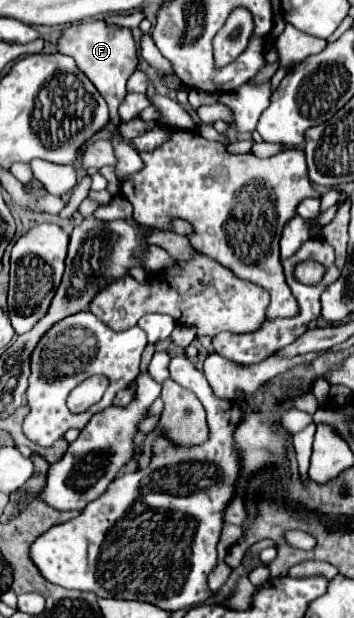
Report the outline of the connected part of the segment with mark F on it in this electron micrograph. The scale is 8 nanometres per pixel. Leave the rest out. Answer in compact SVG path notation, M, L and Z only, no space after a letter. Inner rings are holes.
M89 20L89 22L81 22L81 24L73 24L69 28L65 28L61 32L61 38L57 42L57 48L61 54L69 54L77 68L81 68L85 72L85 76L89 76L89 80L93 80L95 88L101 92L101 96L105 98L105 102L109 104L109 112L111 112L111 124L119 126L121 118L119 118L119 104L123 102L123 98L127 96L127 78L135 72L137 68L137 44L135 38L131 34L129 28L123 26L115 26L115 24L105 24L103 20Z

